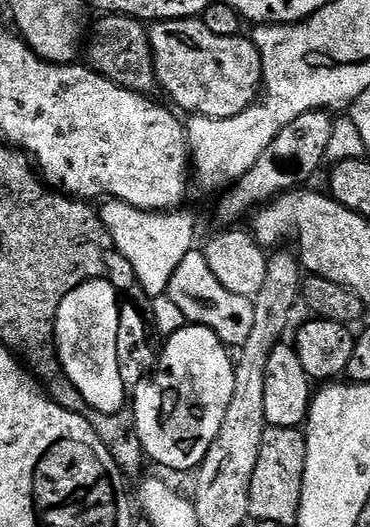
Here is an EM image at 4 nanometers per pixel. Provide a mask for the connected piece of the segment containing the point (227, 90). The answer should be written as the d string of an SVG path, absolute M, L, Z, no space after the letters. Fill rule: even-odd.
M192 17L189 19L161 19L150 24L147 32L147 43L151 46L151 64L155 66L155 82L167 95L171 95L170 102L174 104L180 112L188 111L188 116L204 115L210 119L224 119L225 117L233 117L244 108L251 105L256 98L257 92L260 90L263 82L263 66L261 65L261 57L259 50L251 42L250 38L240 37L239 35L230 35L229 37L221 37L217 33L209 33L209 29L205 29L202 18Z

